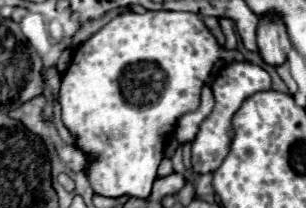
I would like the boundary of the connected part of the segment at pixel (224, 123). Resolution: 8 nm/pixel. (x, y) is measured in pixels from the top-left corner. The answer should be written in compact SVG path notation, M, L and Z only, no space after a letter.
M230 62L216 76L216 80L212 84L212 90L214 90L214 100L216 100L214 110L200 124L200 132L196 134L196 138L192 142L192 168L198 174L214 172L222 164L222 160L226 158L226 154L230 150L230 142L232 142L232 136L234 136L234 128L232 128L234 114L238 112L240 104L246 98L250 98L256 92L270 90L270 76L268 76L266 70L262 70L256 64L250 64L250 62Z

